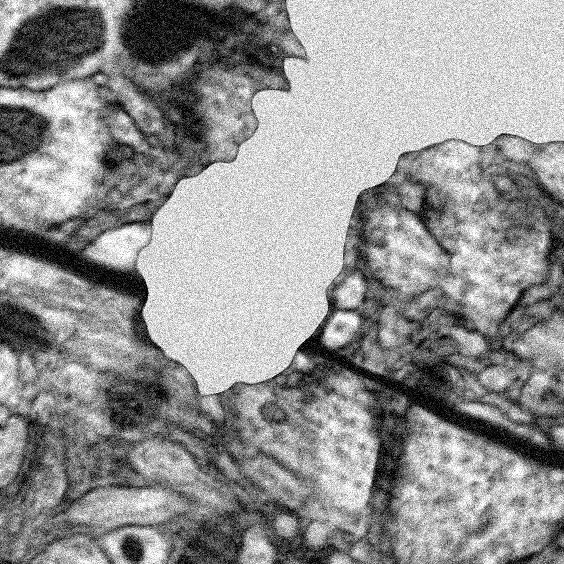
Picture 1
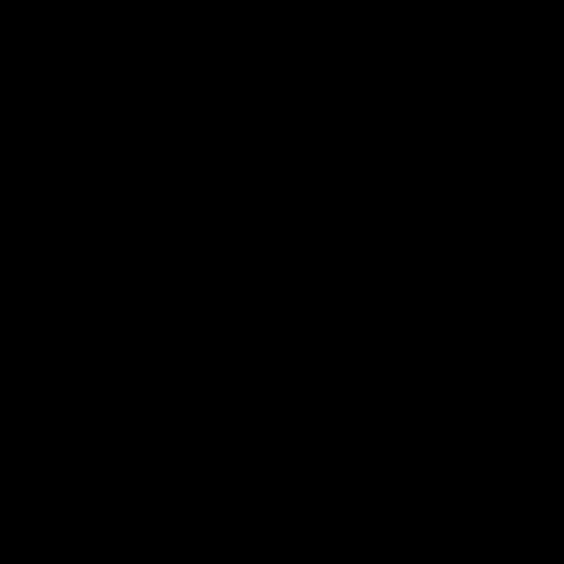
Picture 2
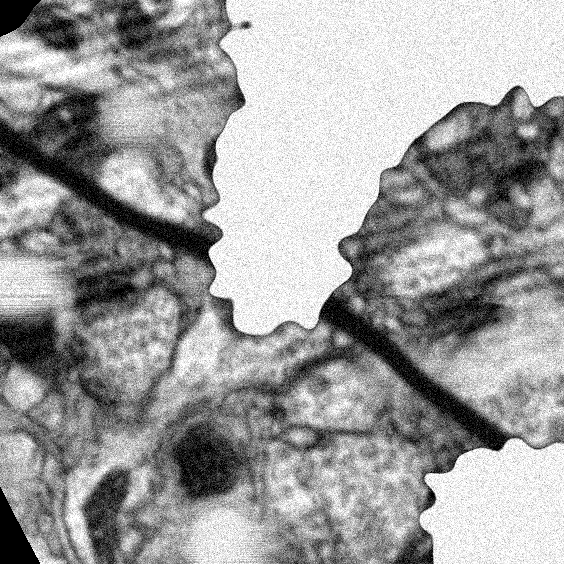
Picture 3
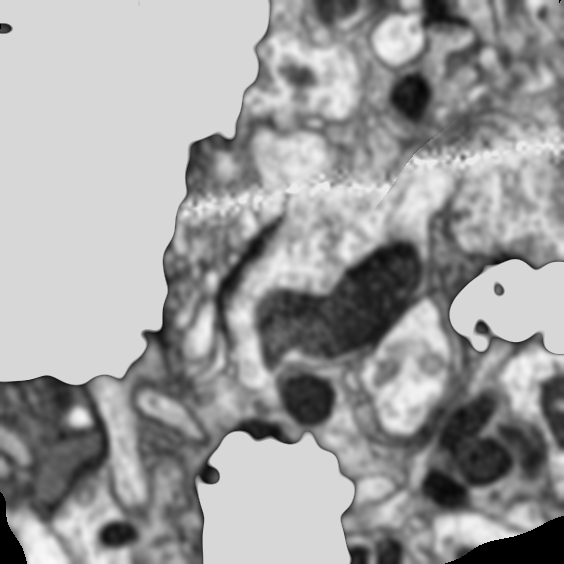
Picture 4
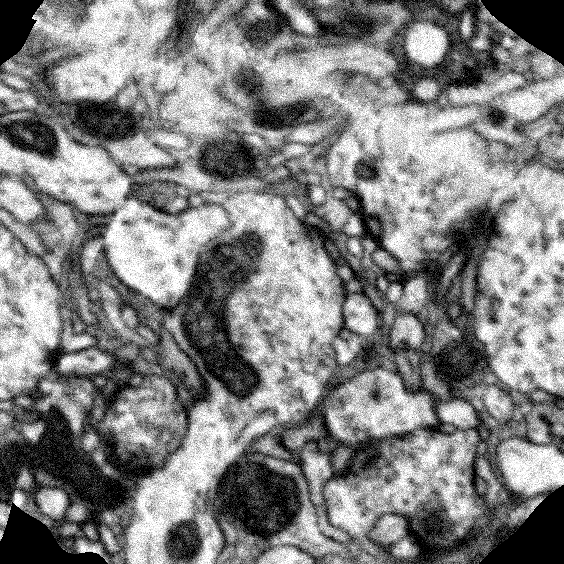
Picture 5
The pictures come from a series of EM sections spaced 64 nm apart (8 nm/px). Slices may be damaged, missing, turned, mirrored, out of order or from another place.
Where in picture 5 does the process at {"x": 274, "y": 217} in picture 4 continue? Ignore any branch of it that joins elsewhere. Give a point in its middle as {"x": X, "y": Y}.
{"x": 347, "y": 344}

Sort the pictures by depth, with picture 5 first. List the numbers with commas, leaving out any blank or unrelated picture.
5, 1, 3, 4

